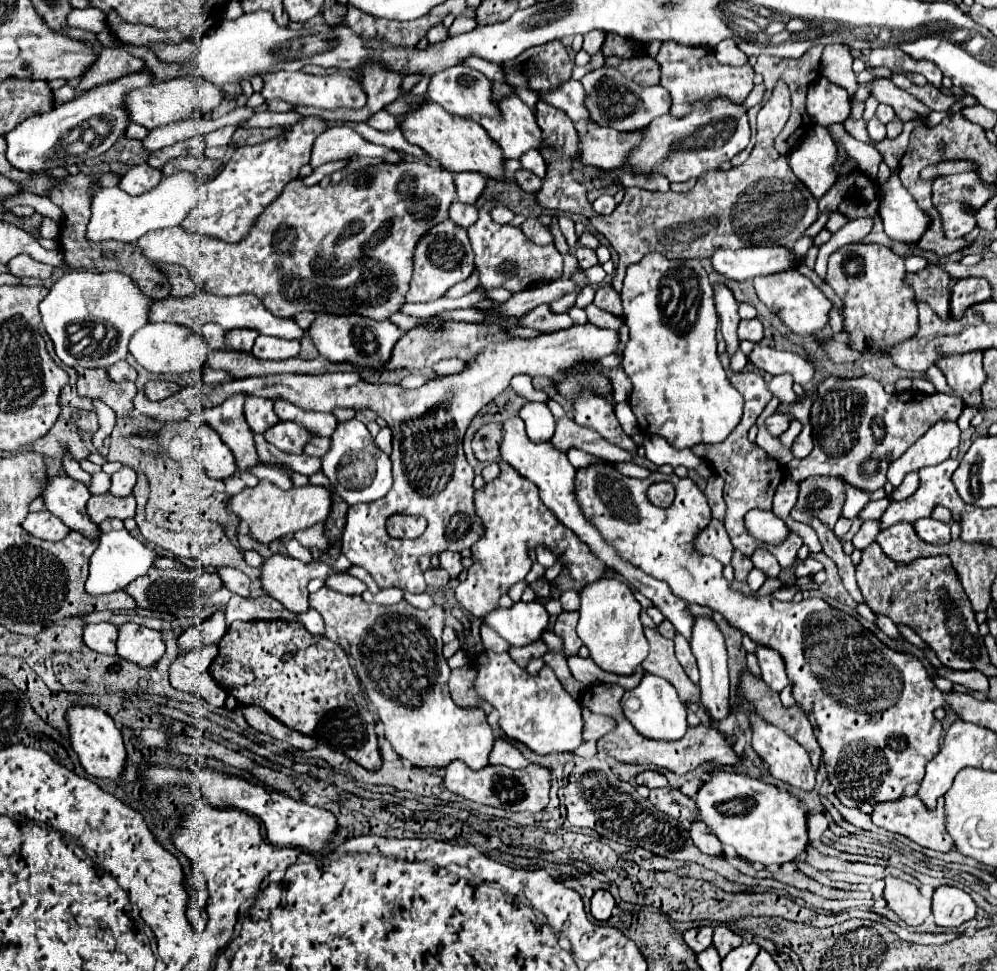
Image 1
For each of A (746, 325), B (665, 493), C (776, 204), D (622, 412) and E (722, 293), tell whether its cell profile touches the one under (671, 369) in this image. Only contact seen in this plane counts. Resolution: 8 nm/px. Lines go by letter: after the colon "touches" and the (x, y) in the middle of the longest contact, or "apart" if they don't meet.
A: apart
B: apart
C: touches (682, 259)
D: touches (637, 421)
E: touches (714, 306)

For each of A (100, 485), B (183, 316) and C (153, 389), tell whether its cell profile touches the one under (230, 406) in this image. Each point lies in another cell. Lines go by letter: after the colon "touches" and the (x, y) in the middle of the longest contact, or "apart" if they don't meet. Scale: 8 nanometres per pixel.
A: apart
B: apart
C: apart

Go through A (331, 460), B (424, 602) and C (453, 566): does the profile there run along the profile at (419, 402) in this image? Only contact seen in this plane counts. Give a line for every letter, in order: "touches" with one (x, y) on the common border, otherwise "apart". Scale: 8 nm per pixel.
A: touches (386, 492)
B: touches (416, 593)
C: touches (449, 550)

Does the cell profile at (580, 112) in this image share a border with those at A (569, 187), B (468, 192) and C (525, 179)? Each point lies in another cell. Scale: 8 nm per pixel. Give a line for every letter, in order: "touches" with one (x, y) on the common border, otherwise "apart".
A: touches (559, 109)
B: apart
C: apart

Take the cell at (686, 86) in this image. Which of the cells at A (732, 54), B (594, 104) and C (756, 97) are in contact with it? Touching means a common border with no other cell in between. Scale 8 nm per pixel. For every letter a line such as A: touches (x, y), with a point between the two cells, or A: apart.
A: touches (725, 63)
B: touches (669, 94)
C: touches (747, 95)

